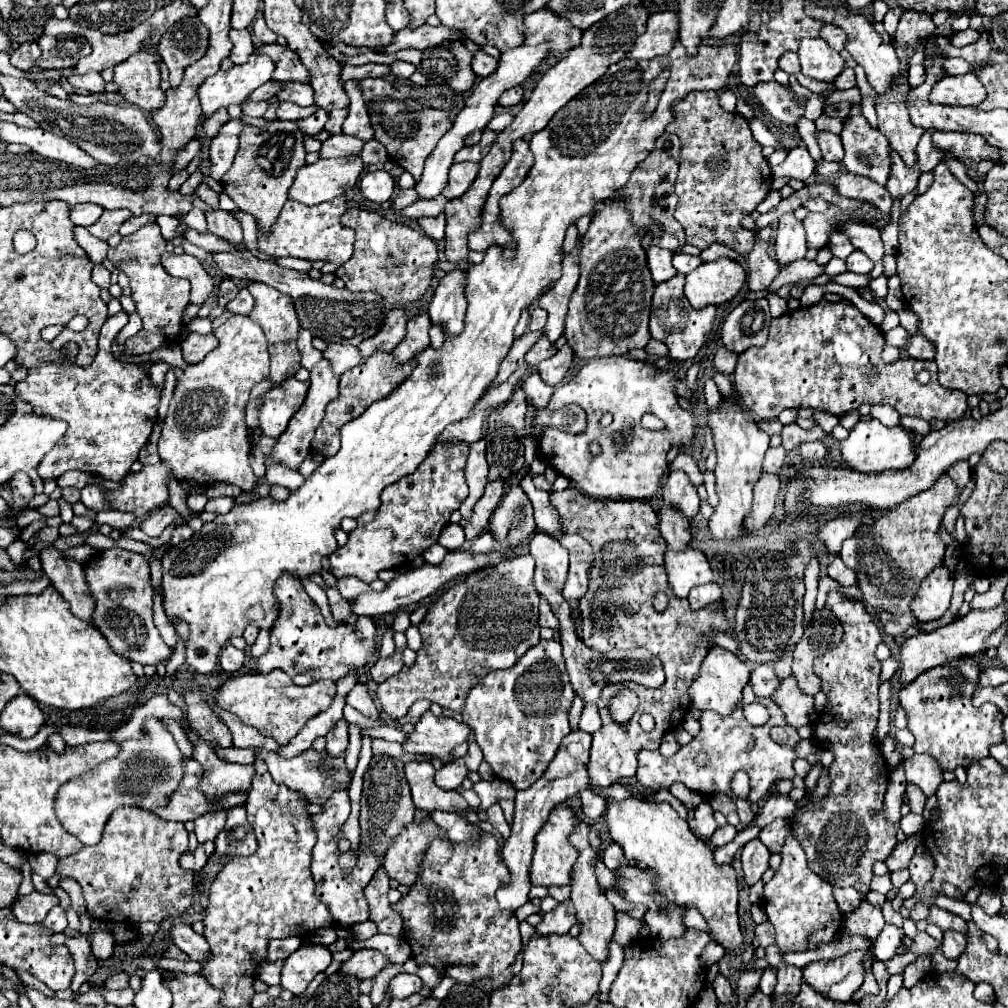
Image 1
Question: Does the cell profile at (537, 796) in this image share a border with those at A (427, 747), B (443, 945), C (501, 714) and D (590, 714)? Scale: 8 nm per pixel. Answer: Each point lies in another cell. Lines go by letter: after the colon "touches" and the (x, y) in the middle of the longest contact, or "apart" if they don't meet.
A: apart
B: touches (502, 886)
C: touches (548, 763)
D: touches (584, 731)

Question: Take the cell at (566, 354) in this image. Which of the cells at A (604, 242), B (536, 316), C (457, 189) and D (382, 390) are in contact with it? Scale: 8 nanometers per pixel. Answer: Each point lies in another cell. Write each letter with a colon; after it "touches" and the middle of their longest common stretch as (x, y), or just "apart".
A: touches (571, 350)
B: apart
C: apart
D: apart

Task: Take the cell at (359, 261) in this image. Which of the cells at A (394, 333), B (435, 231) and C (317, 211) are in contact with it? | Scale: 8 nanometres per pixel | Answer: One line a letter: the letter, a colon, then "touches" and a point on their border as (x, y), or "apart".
A: touches (396, 308)
B: touches (426, 234)
C: touches (352, 231)

